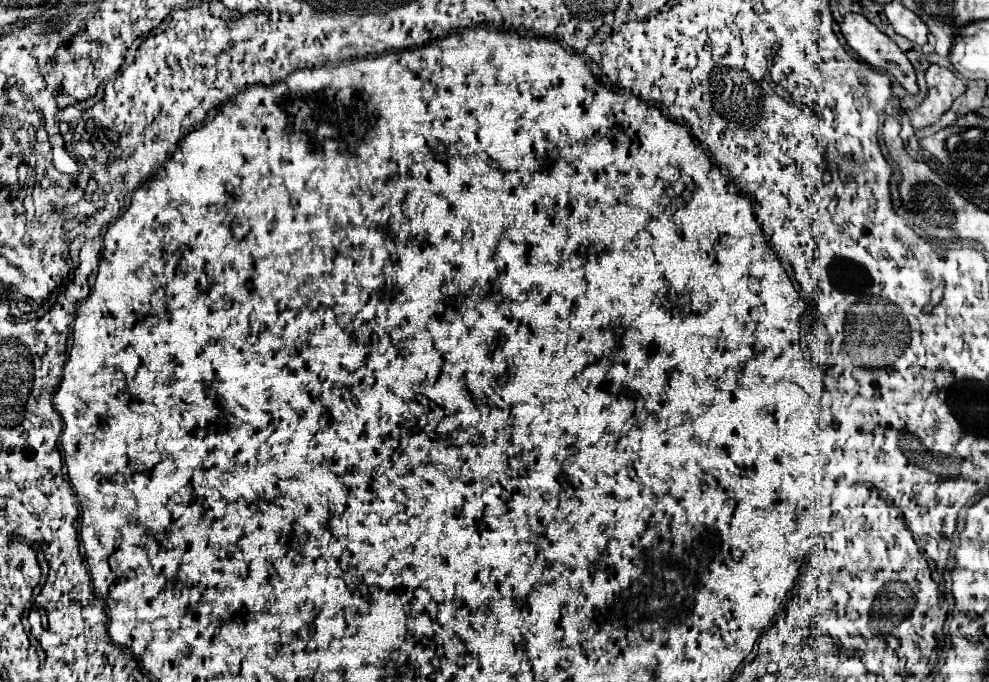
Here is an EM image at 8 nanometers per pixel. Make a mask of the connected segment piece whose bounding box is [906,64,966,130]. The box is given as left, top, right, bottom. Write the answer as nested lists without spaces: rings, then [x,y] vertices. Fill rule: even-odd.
[[[936,64],[928,68],[926,80],[930,88],[926,100],[916,110],[906,112],[914,130],[936,124],[938,118],[952,106],[952,102],[966,92],[966,84],[960,78],[956,78],[954,72]]]

